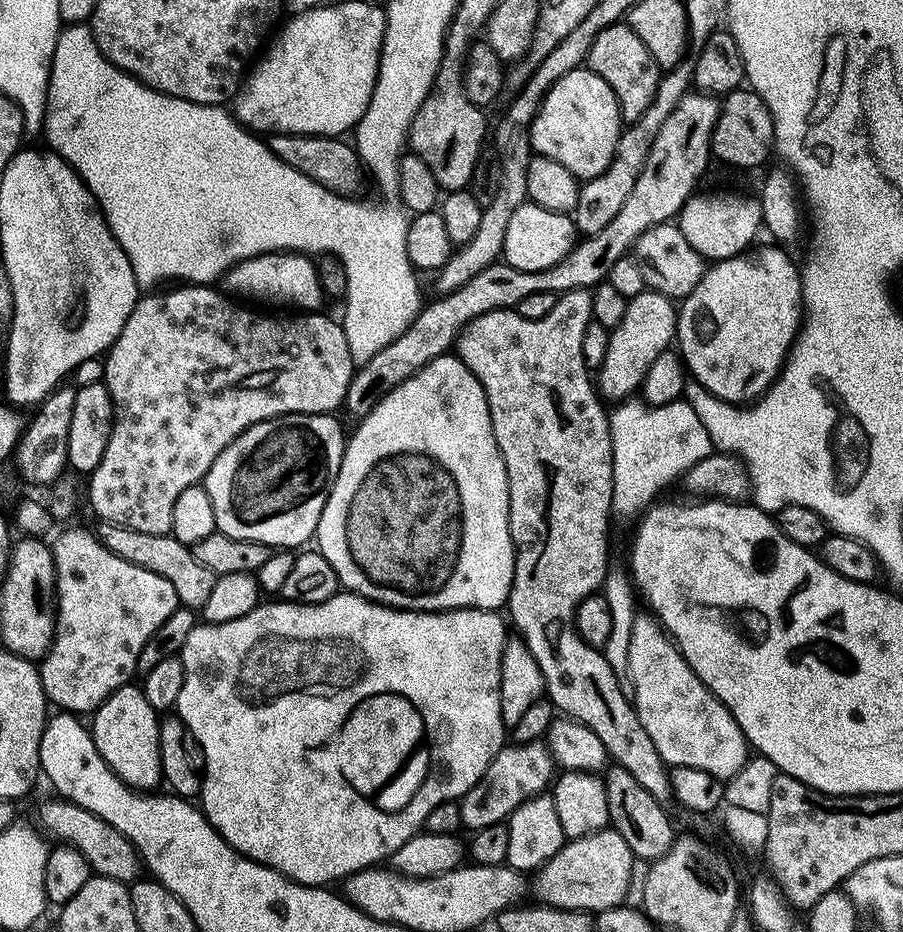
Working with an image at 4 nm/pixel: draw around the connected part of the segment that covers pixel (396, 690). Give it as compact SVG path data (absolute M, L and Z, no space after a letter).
M343 590L337 592L335 596L331 596L326 602L318 602L317 604L275 603L261 603L250 614L246 614L242 618L234 618L234 622L222 622L221 624L200 622L197 623L194 630L190 630L190 634L186 637L186 642L180 647L178 653L178 658L182 662L184 677L182 678L182 691L180 691L176 699L174 712L187 728L189 737L194 741L195 747L197 744L200 747L201 754L204 755L202 787L198 800L202 805L204 815L212 823L217 834L231 848L241 852L243 856L257 860L260 864L265 864L267 868L273 868L275 872L281 872L283 876L288 876L300 884L328 886L331 885L331 880L343 881L345 878L354 875L355 872L360 872L365 868L387 861L411 836L415 836L417 832L424 828L426 814L430 814L430 810L434 810L434 806L438 806L447 800L459 801L461 796L465 796L482 778L482 774L488 769L493 758L499 754L500 749L505 747L506 725L500 709L500 663L502 662L502 650L506 639L506 633L504 633L506 620L499 611L486 608L452 608L449 612L408 612L405 608L388 608L384 604L375 604L372 600L355 596L353 592Z

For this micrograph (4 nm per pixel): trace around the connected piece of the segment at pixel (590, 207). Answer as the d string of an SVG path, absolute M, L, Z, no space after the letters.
M681 62L675 68L665 71L661 75L654 102L649 106L644 117L633 123L629 127L632 128L629 132L627 129L621 135L612 165L600 176L595 176L594 179L585 180L581 183L580 197L574 209L574 223L577 233L581 237L587 238L598 234L598 230L610 226L614 214L618 214L618 210L622 210L626 198L630 198L630 190L634 190L634 182L638 182L638 174L642 174L648 151L652 148L652 143L660 127L670 118L670 112L678 106L678 102L682 102L682 98L693 87L693 84L694 68L691 63Z

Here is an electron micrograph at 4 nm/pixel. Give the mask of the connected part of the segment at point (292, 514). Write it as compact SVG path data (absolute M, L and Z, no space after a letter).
M293 412L291 416L278 416L250 426L218 458L204 475L204 489L210 494L210 506L214 506L214 518L219 532L230 538L242 538L262 542L276 550L296 550L313 539L320 521L326 498L338 478L342 466L346 432L340 429L335 415L319 412L306 414Z

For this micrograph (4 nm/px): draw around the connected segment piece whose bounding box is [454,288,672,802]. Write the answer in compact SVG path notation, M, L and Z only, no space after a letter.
M579 288L573 292L563 293L557 299L554 310L550 310L550 314L546 314L546 318L538 318L537 320L522 318L511 308L499 308L474 318L461 329L460 335L456 337L454 352L455 355L460 357L460 361L471 370L474 378L478 378L478 382L486 394L486 402L490 410L490 422L494 430L494 442L498 442L498 450L502 454L502 462L506 466L508 529L512 535L512 549L516 552L512 589L506 605L511 627L512 624L516 627L515 635L524 641L525 646L530 650L530 654L534 654L534 662L538 662L538 670L542 670L546 696L547 699L551 700L553 709L557 713L563 714L567 719L576 720L580 724L585 724L590 730L594 730L594 734L598 734L602 746L608 751L609 757L619 767L630 770L630 774L634 774L636 781L646 790L650 790L650 794L654 794L656 800L668 802L672 800L672 777L669 765L665 764L664 759L658 754L658 750L654 750L654 742L650 742L646 730L642 730L642 722L638 718L621 677L612 669L603 651L598 648L591 648L580 637L580 631L576 629L575 618L578 606L586 597L593 595L603 585L604 577L610 571L610 563L608 564L608 519L613 519L614 516L612 511L614 462L612 461L612 435L608 425L609 413L606 408L604 412L603 406L605 407L605 405L598 397L590 370L586 366L586 362L582 362L582 337L586 334L586 326L590 321L592 321L592 293L587 288Z

